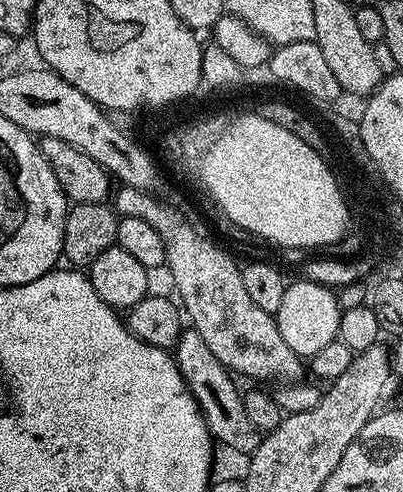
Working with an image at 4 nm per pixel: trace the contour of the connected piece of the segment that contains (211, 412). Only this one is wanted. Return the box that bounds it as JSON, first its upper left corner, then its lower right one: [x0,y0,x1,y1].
[174,327,262,457]

